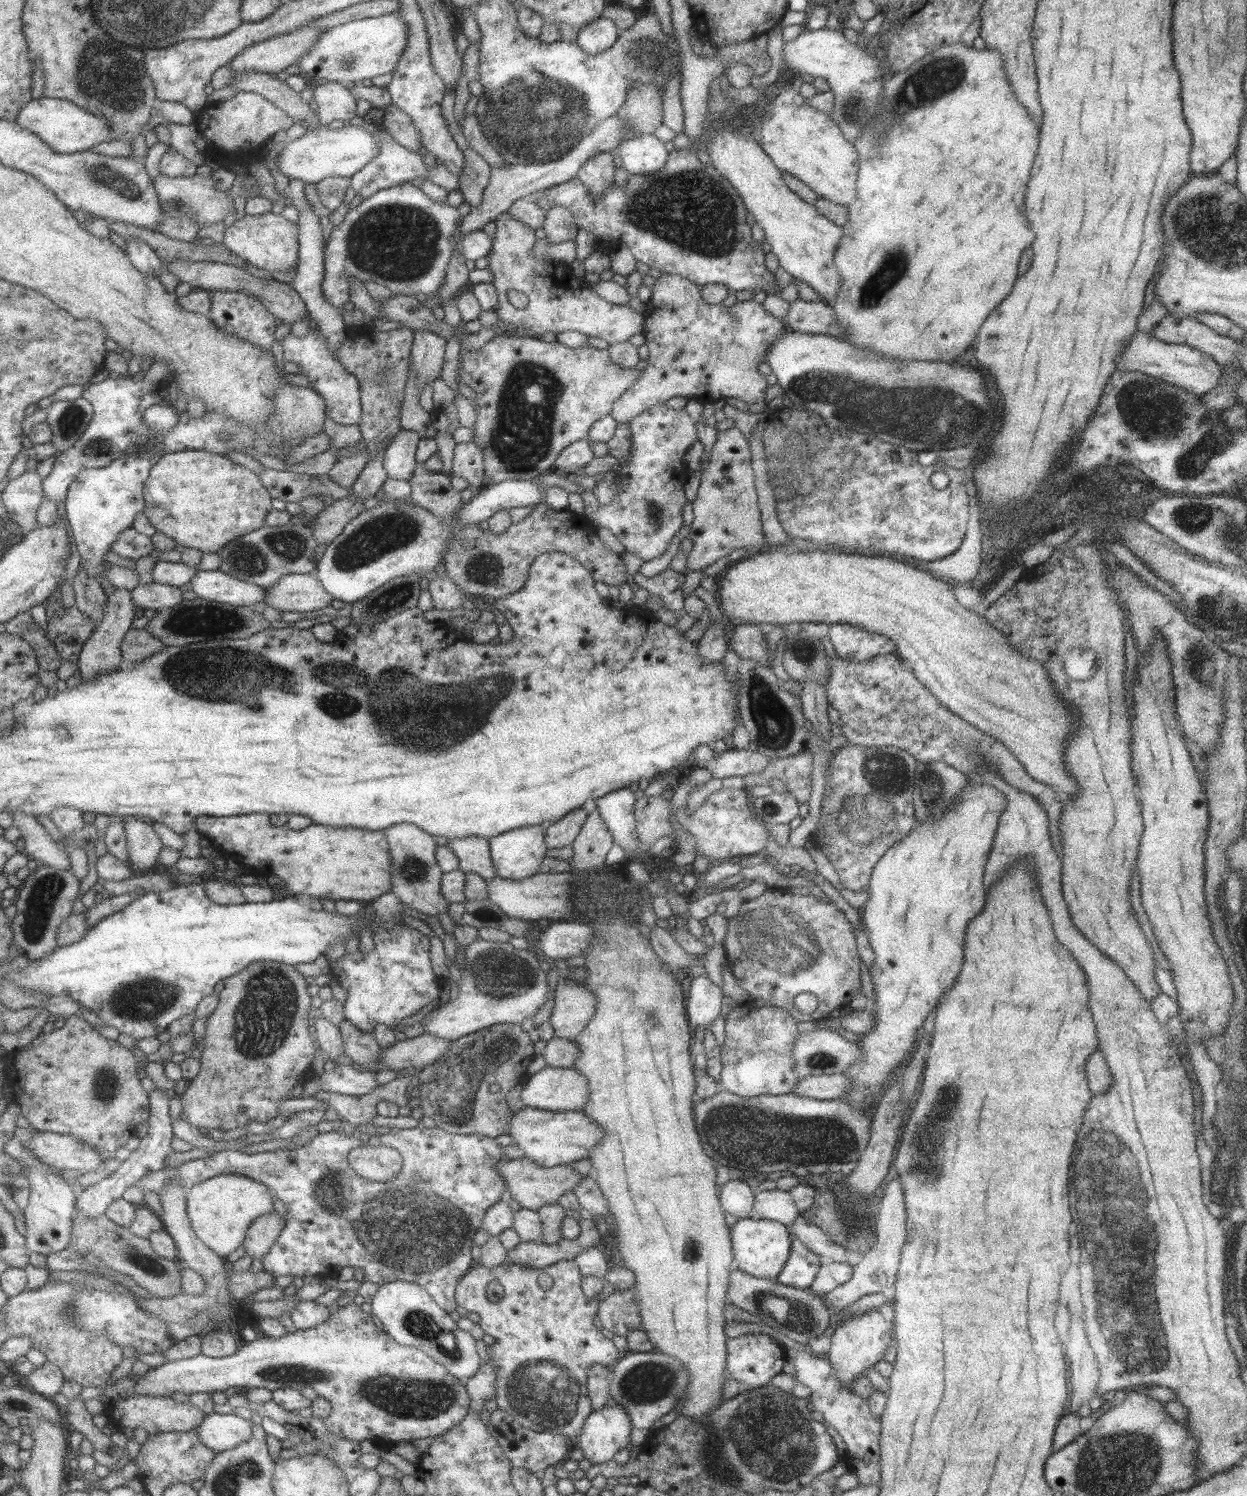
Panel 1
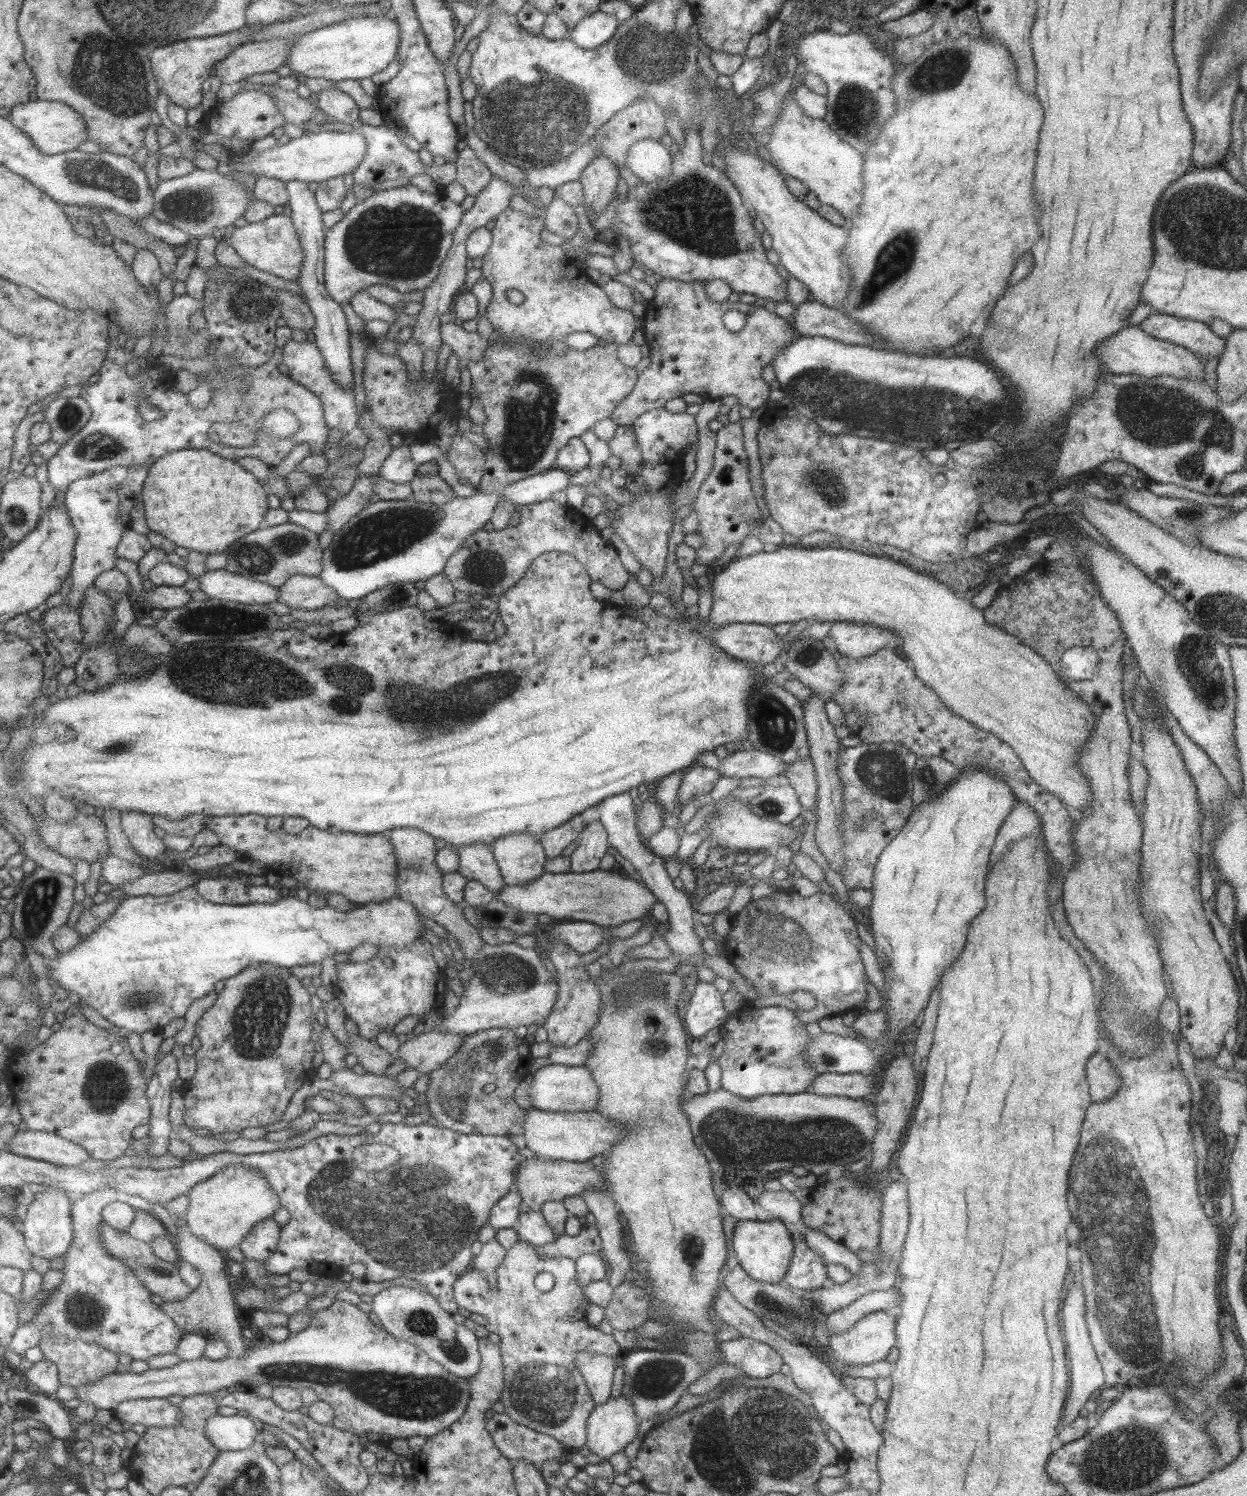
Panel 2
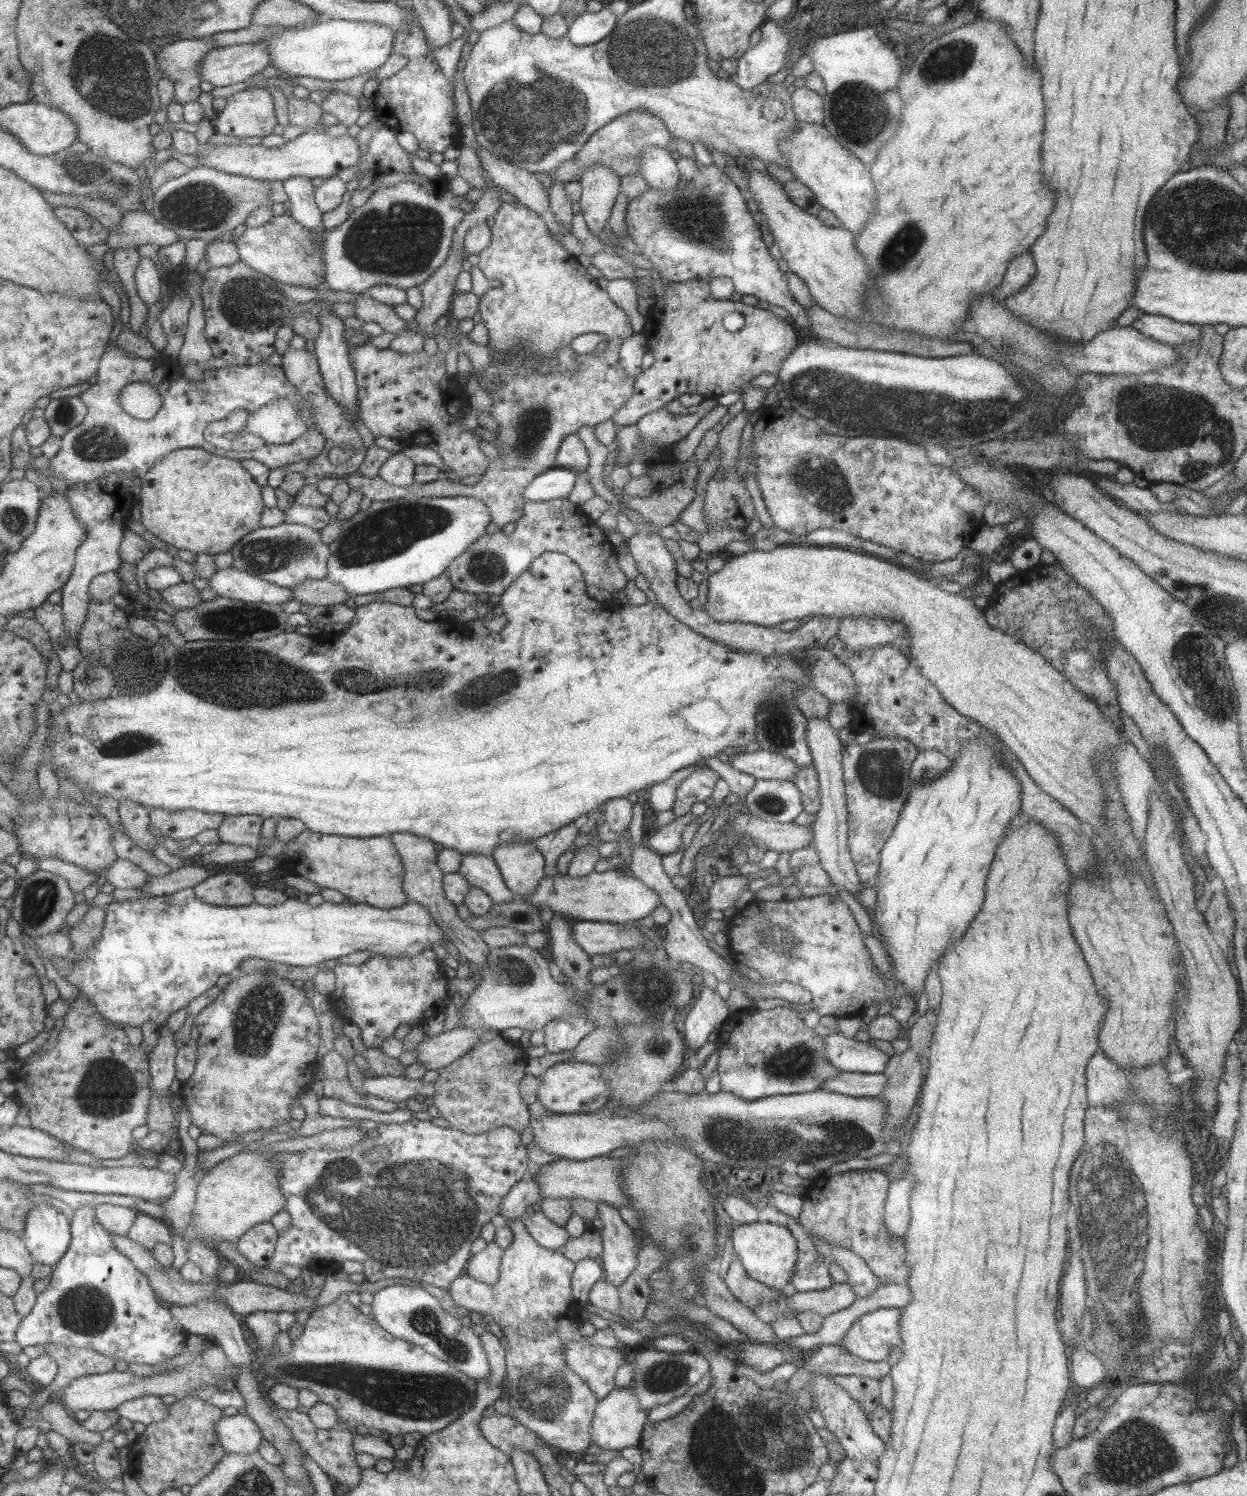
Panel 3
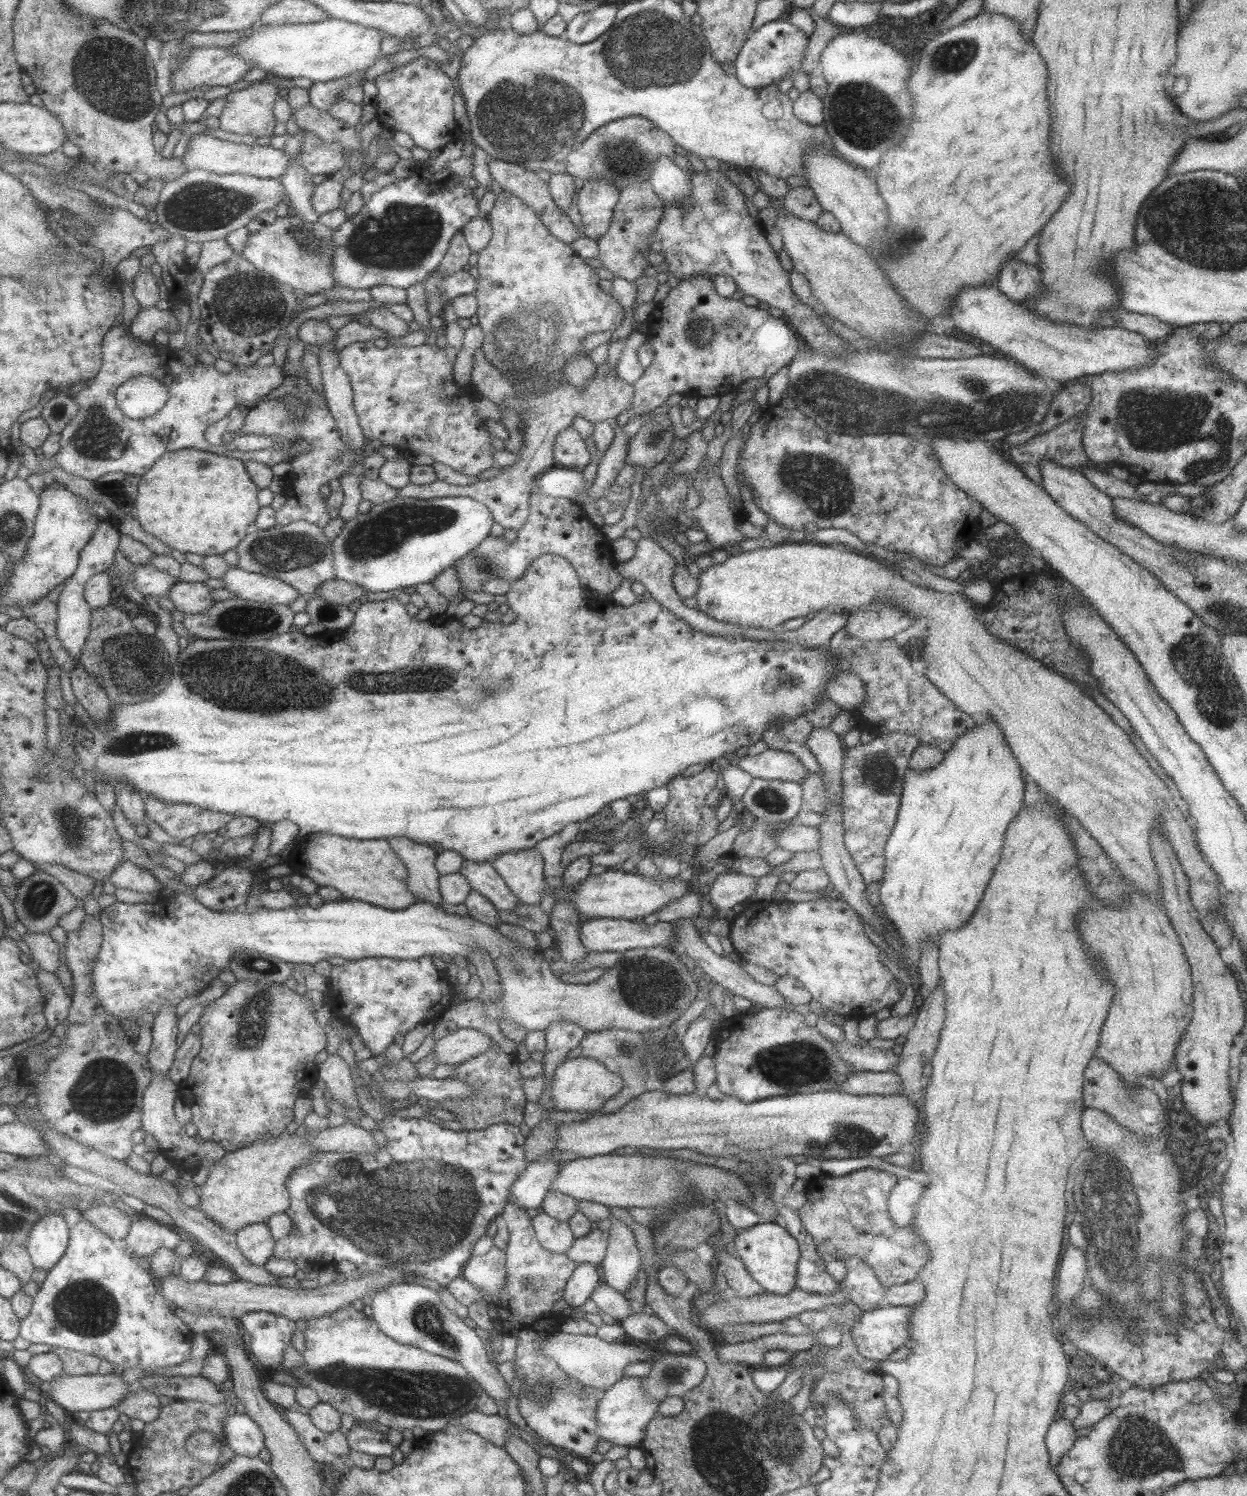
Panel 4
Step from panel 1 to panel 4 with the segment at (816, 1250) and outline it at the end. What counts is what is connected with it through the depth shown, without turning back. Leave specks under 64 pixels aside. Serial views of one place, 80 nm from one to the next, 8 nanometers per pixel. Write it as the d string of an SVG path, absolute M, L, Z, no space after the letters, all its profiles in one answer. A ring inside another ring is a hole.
M848 1257L841 1261L846 1266L846 1280L842 1291L848 1300L864 1312L884 1305L885 1288L879 1284L871 1268L856 1257Z

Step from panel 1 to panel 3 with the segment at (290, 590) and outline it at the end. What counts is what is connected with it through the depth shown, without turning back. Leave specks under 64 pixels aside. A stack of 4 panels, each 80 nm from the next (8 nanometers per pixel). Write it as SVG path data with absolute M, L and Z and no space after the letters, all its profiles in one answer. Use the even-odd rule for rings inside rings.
M326 578L317 580L304 580L296 584L293 600L302 604L310 605L332 605L344 604L349 597L344 586L331 582Z

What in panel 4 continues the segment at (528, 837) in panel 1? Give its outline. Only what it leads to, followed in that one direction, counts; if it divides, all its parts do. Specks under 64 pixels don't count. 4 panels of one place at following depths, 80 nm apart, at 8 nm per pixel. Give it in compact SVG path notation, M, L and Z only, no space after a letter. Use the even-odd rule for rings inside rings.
M534 848L500 854L490 862L520 903L538 905L544 894L544 860Z

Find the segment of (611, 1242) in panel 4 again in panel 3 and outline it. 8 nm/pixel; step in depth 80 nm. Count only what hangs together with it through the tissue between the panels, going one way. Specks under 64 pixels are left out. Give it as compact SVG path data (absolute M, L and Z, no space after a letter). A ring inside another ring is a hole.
M594 1202L597 1218L601 1220L602 1254L601 1269L607 1283L619 1287L631 1275L637 1265L637 1253L641 1248L637 1233L620 1218L618 1208L604 1202Z

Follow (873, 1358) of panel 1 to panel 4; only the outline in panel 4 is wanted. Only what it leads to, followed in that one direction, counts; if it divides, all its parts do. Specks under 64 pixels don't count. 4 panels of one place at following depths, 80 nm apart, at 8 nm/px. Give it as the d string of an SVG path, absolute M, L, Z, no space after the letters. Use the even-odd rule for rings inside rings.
M882 1305L864 1312L848 1331L859 1355L867 1360L885 1361L897 1348L910 1343L912 1307Z

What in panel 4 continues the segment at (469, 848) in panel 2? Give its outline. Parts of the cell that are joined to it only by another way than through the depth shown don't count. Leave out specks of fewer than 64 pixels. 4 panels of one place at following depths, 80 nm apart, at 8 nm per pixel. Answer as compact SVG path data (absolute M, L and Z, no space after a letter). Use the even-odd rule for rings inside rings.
M464 860L458 871L467 880L470 891L475 891L487 898L499 910L511 910L520 904L517 897L509 891L499 874L489 861L473 862Z

